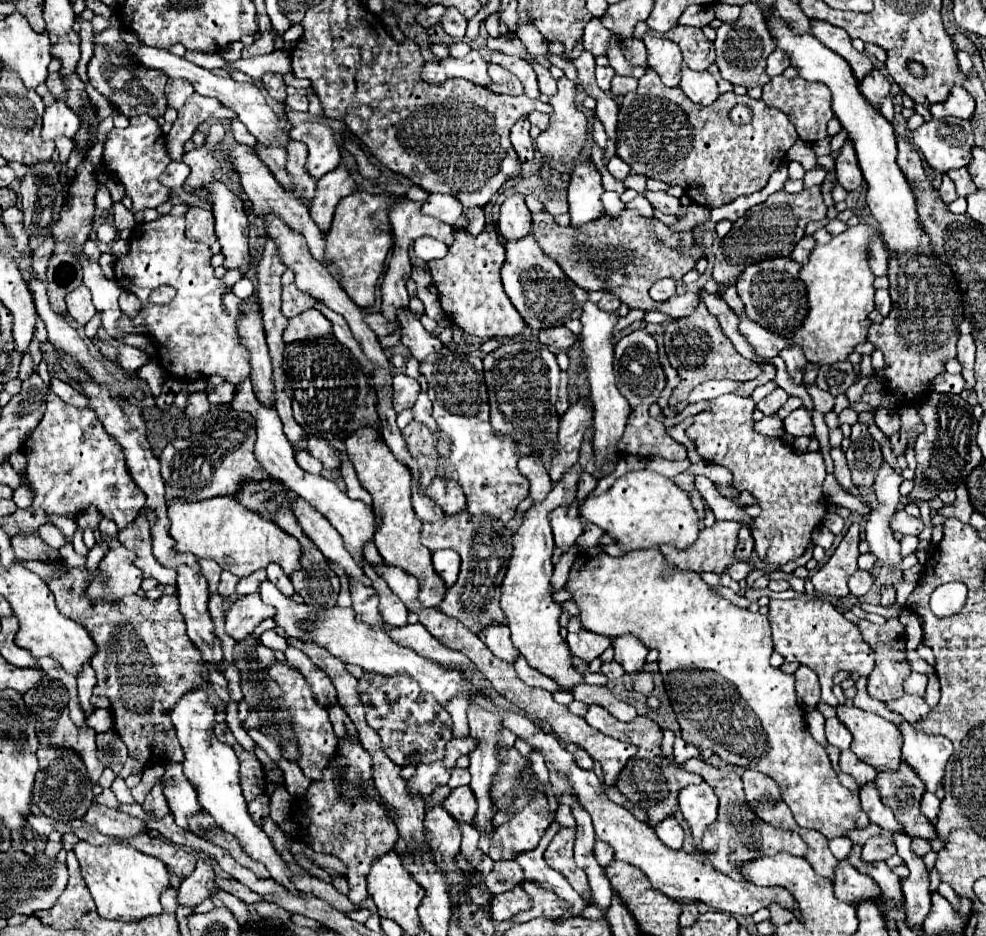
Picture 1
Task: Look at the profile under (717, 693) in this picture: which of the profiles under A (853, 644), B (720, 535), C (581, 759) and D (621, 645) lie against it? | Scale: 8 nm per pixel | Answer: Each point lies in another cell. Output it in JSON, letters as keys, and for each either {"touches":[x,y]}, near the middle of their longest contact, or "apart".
{"A":{"touches":[771,632]},"B":{"touches":[673,567]},"C":"apart","D":{"touches":[636,637]}}

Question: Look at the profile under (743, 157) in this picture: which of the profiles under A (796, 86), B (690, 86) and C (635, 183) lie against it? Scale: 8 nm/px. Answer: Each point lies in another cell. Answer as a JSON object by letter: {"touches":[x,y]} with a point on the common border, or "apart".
{"A":{"touches":[784,113]},"B":{"touches":[697,103]},"C":{"touches":[640,174]}}

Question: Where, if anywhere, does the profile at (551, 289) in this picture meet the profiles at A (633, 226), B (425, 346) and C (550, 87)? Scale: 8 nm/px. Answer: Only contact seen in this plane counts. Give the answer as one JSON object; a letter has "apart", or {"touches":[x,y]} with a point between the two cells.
{"A":{"touches":[557,264]},"B":"apart","C":"apart"}

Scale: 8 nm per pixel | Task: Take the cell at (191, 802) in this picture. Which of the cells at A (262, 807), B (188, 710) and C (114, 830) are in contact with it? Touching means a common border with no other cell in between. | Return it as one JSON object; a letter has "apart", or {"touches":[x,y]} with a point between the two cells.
{"A":"apart","B":{"touches":[192,785]},"C":"apart"}

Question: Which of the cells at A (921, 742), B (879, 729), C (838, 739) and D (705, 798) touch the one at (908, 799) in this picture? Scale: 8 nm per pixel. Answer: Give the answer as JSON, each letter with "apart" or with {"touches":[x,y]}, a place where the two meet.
{"A":{"touches":[915,773]},"B":{"touches":[889,771]},"C":"apart","D":"apart"}

